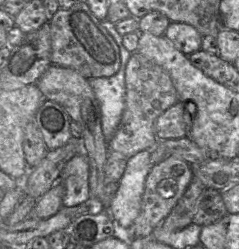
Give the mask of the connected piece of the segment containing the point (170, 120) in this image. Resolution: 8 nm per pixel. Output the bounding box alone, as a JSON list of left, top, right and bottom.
[154,101,197,141]

